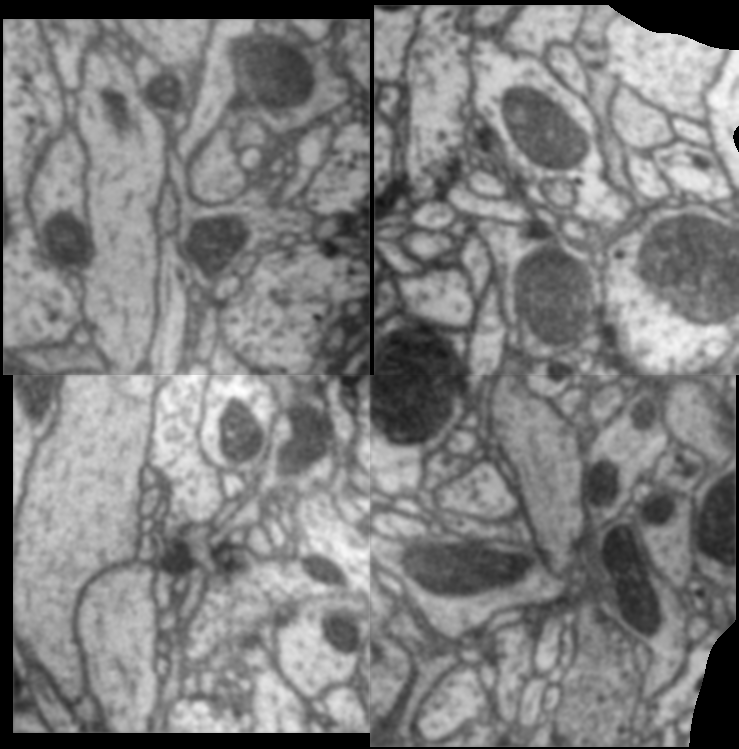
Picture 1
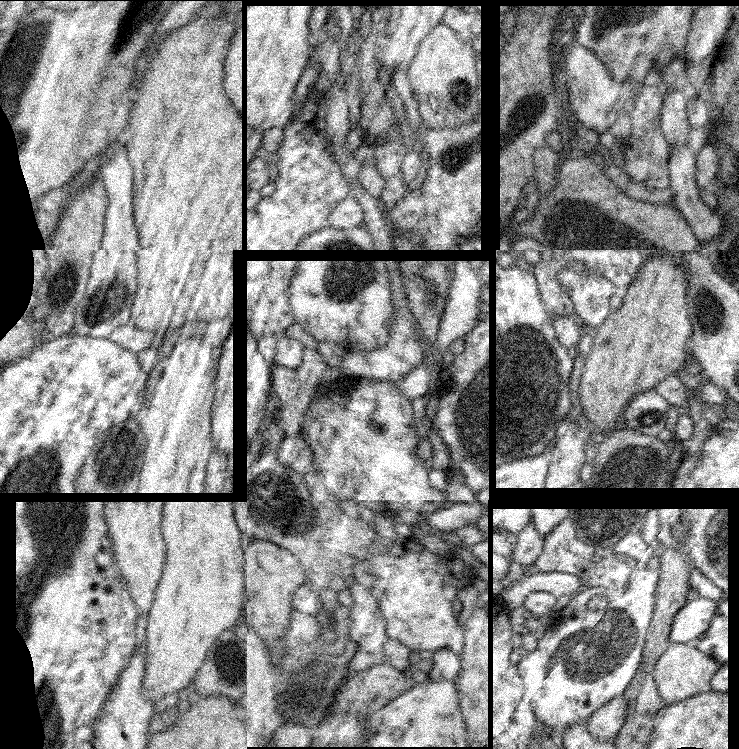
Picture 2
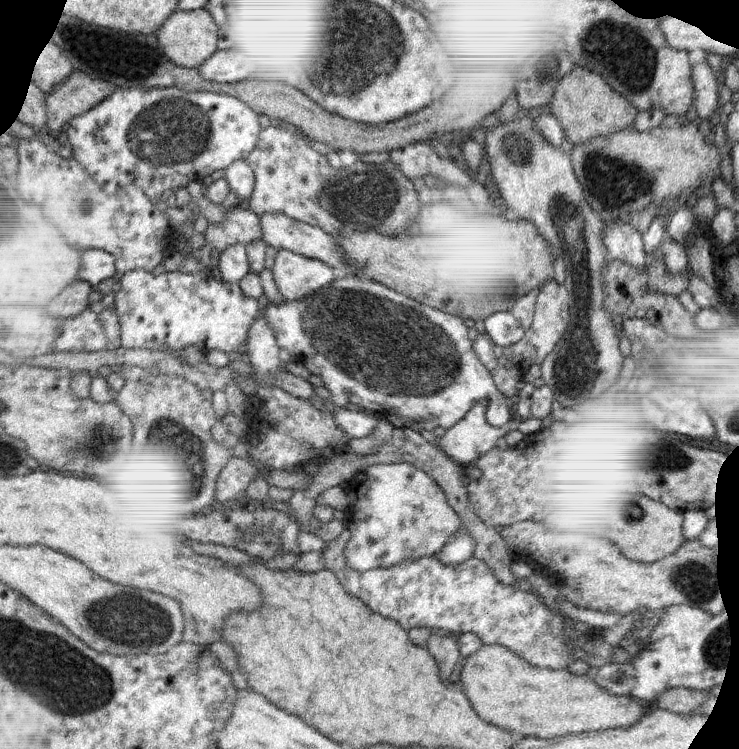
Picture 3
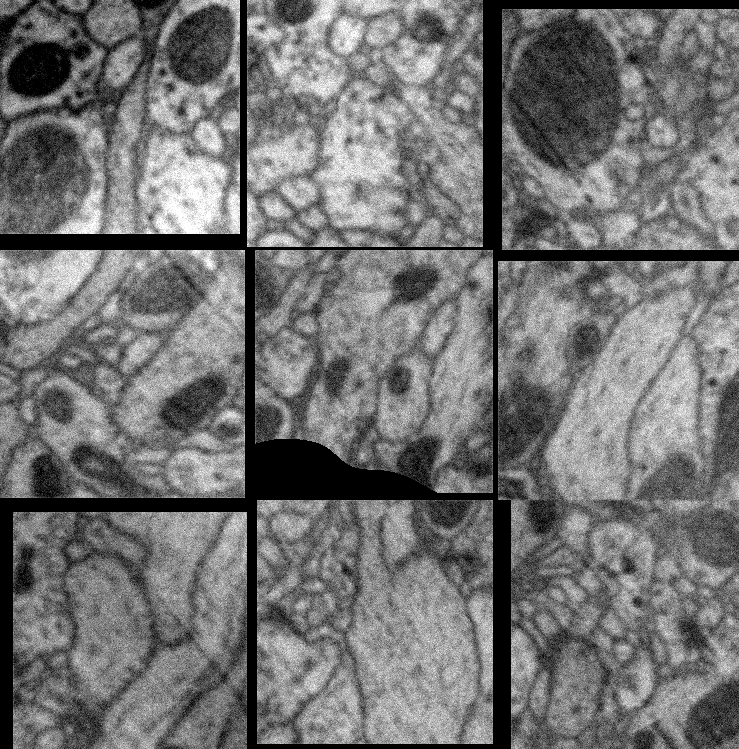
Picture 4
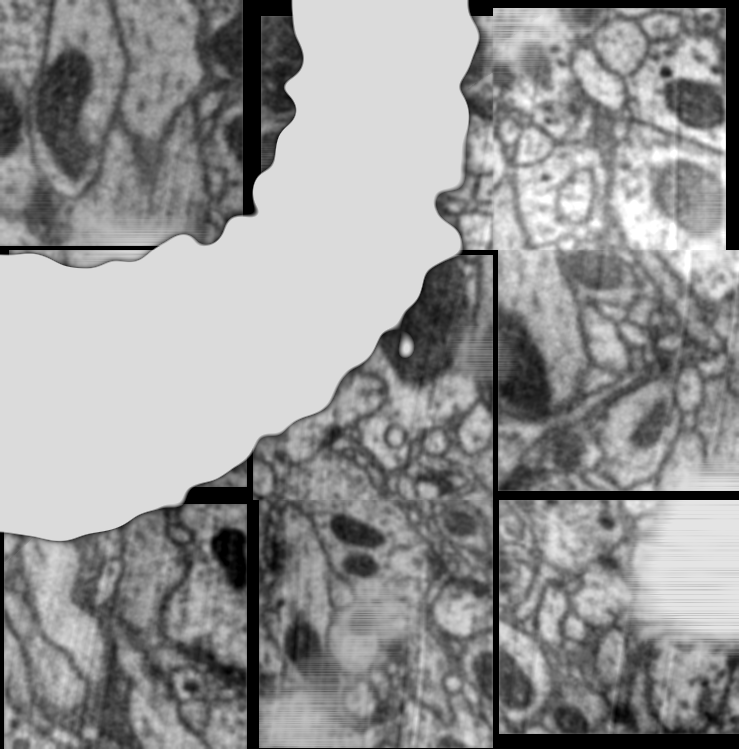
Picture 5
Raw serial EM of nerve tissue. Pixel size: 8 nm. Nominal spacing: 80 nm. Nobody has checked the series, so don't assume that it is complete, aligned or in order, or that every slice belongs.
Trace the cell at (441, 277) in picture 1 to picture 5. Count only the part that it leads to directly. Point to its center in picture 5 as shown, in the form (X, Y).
(475, 228)

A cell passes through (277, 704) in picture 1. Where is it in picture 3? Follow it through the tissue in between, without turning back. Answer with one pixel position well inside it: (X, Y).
(592, 574)

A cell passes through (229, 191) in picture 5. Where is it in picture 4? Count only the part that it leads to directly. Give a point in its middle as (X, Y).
(289, 527)

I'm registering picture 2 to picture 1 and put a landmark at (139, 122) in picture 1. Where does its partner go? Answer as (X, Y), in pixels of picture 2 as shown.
(207, 613)

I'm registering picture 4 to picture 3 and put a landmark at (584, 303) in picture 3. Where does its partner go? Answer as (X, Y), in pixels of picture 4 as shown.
(648, 519)

